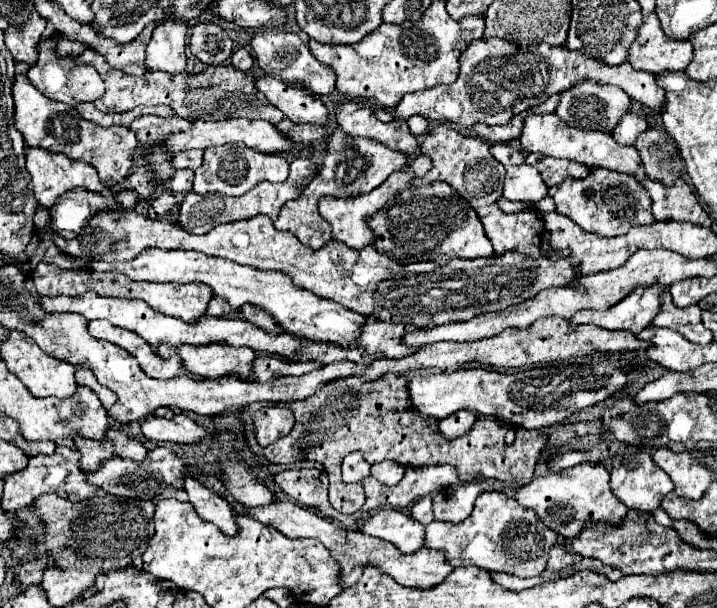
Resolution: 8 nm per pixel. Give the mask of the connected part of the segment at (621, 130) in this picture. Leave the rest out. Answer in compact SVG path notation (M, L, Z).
M625 113L621 123L613 129L613 135L621 145L633 145L639 133L643 133L645 129L647 129L647 121L643 117L635 113Z

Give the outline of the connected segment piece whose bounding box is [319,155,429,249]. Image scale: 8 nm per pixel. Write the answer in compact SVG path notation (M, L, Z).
M417 155L415 161L413 161L409 167L393 173L393 175L385 181L385 185L379 185L379 187L373 189L371 193L365 193L365 195L359 195L359 197L345 197L345 199L343 199L343 197L321 197L321 199L319 199L321 217L331 223L331 227L333 227L333 233L331 233L331 235L333 235L333 239L343 241L343 243L349 245L351 249L363 249L365 245L371 245L371 243L373 243L373 233L371 233L371 229L365 225L365 217L373 215L377 209L381 209L381 205L385 205L389 199L393 199L393 197L397 195L397 191L401 191L401 189L405 189L405 187L411 187L409 179L419 177L419 175L425 175L427 171L429 171L429 159Z

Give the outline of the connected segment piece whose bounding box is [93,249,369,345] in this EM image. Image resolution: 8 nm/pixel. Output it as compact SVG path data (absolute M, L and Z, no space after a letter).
M147 249L141 257L125 263L93 263L95 271L123 271L133 281L151 281L151 283L205 283L213 289L213 295L223 297L231 303L233 309L239 309L245 303L253 303L263 311L269 311L277 323L299 337L309 337L313 341L329 341L339 345L349 345L361 335L361 329L367 315L355 313L337 305L333 301L325 301L315 293L309 293L303 287L297 287L289 275L279 271L263 271L245 267L227 259L209 257L197 251L165 251L165 249Z

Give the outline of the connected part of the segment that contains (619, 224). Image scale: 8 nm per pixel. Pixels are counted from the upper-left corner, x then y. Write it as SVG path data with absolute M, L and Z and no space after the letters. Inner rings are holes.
M591 169L583 179L567 177L563 183L553 185L549 195L555 199L557 213L575 221L581 229L601 237L615 237L627 233L631 227L651 225L655 221L651 215L651 197L647 189L629 173Z

